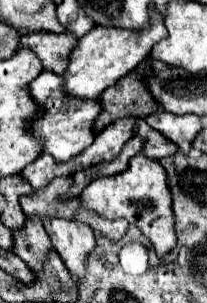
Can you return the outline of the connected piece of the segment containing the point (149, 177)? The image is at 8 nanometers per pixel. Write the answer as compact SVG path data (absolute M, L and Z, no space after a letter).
M135 154L131 158L131 166L125 172L113 176L95 178L81 194L83 206L95 210L103 218L115 220L125 218L129 224L137 226L153 244L159 256L165 256L175 246L175 218L171 208L171 194L167 184L165 168L159 160L145 158L143 154Z

